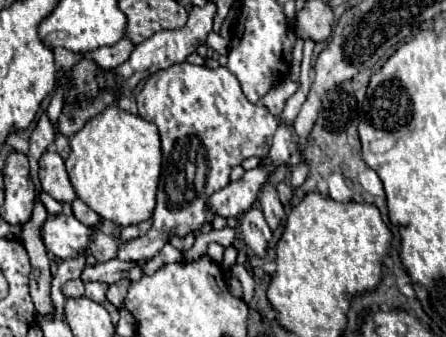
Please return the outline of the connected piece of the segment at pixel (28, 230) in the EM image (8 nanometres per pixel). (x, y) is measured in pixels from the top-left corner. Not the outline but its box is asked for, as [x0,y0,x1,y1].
[19,202,55,320]

